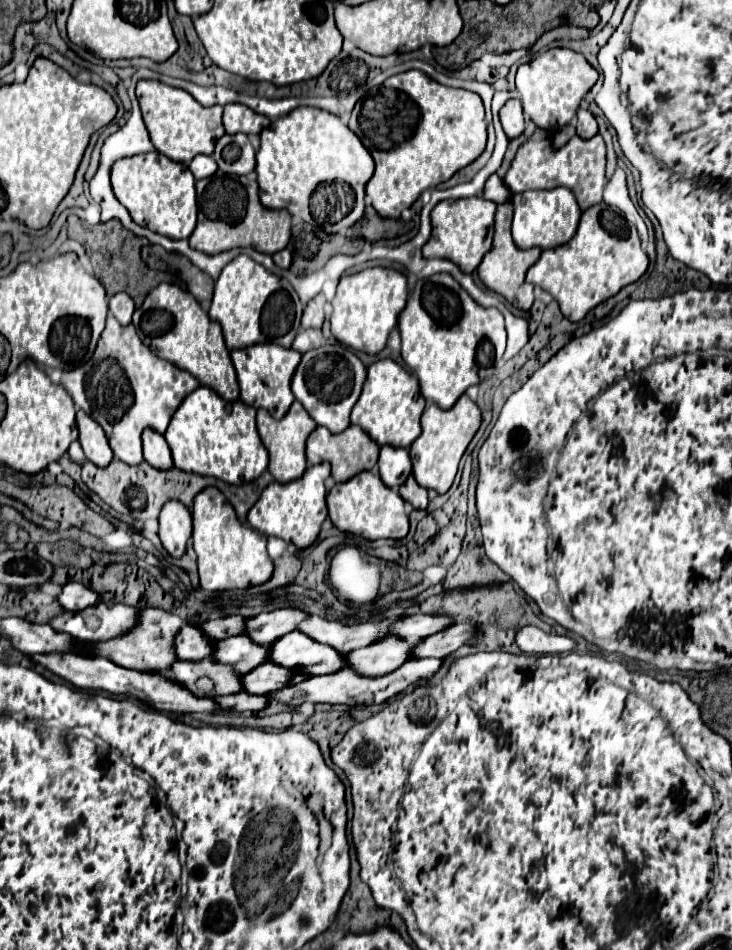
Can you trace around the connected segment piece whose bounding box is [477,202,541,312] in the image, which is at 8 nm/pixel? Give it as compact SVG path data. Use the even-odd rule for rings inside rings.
M511 202L499 204L497 212L495 212L495 240L493 240L493 248L485 254L485 258L481 260L477 272L479 272L479 278L483 280L483 284L489 290L505 296L513 306L517 306L517 308L527 312L533 306L535 296L533 296L533 284L525 282L525 272L535 264L535 260L539 260L541 250L539 248L521 250L521 248L515 246L515 242L511 238L511 218L513 218L513 204Z

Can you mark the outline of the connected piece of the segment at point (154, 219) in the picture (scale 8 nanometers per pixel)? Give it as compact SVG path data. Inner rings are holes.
M159 152L121 158L111 168L111 184L117 200L129 210L139 226L167 238L189 238L197 224L195 178L181 162L173 162Z

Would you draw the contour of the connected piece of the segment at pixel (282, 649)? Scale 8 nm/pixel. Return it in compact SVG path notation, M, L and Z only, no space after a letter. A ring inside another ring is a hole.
M297 630L273 642L273 652L269 660L309 676L321 676L329 672L339 672L339 668L347 668L347 660L341 652Z

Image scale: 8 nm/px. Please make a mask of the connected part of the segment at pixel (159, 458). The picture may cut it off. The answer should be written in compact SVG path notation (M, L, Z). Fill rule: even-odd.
M153 428L143 432L143 456L153 468L173 468L173 458L165 436Z

